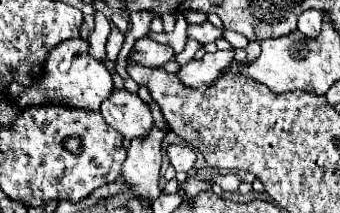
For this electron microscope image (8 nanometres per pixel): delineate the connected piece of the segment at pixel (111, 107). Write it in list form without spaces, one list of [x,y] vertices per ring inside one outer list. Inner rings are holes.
[[[114,91],[100,107],[100,113],[112,125],[118,129],[128,141],[136,137],[146,137],[150,129],[154,127],[150,107],[142,103],[142,99],[136,93],[128,91]]]

